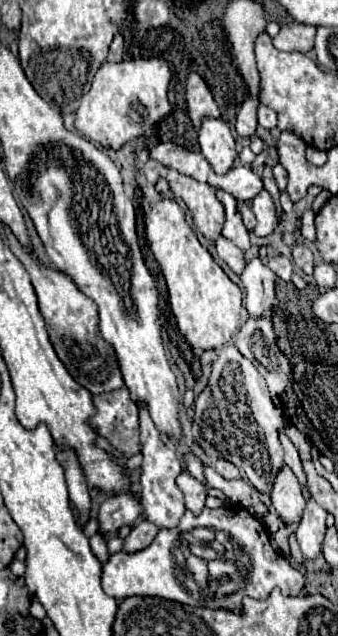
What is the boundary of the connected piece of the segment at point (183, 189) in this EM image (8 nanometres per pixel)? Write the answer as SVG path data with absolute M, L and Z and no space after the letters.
M146 160L144 176L148 182L156 182L164 176L176 198L182 198L194 218L194 224L208 240L216 240L224 224L224 206L216 198L216 190L210 184L202 184L190 176L184 176L172 168L160 166L156 160Z

